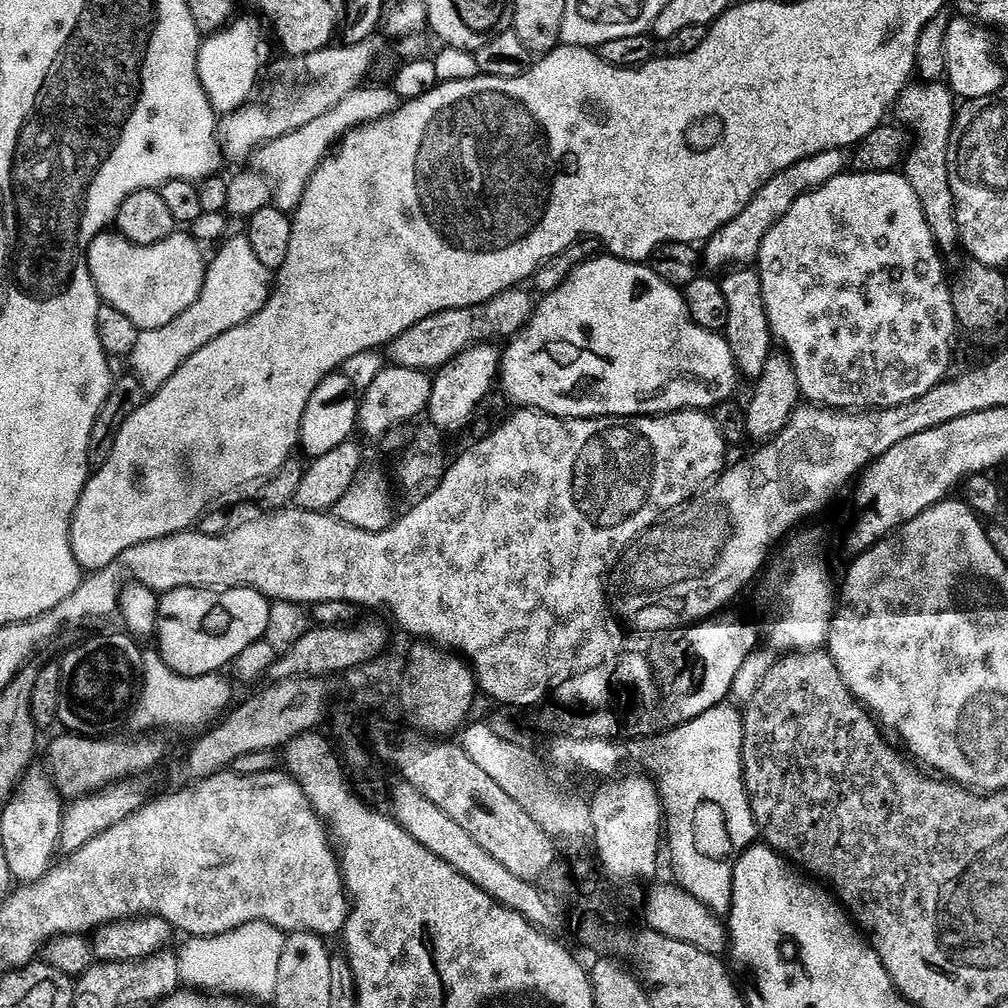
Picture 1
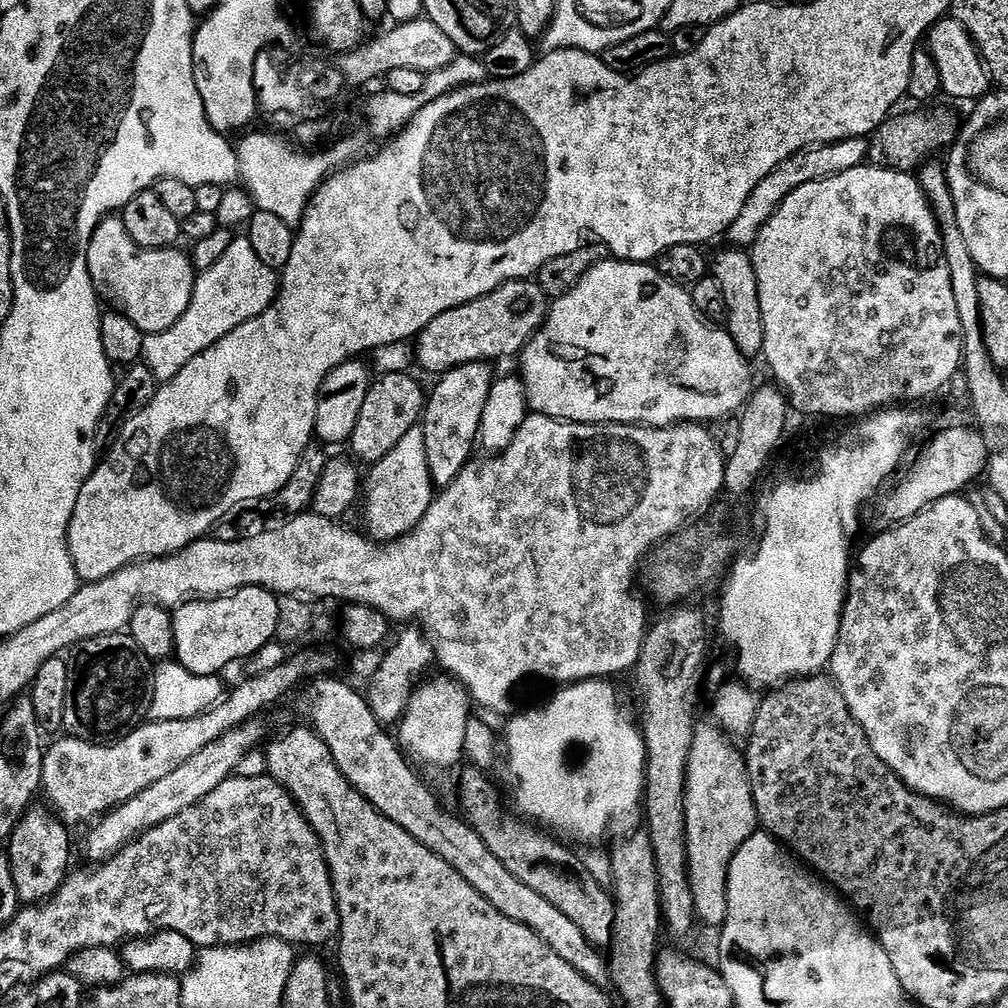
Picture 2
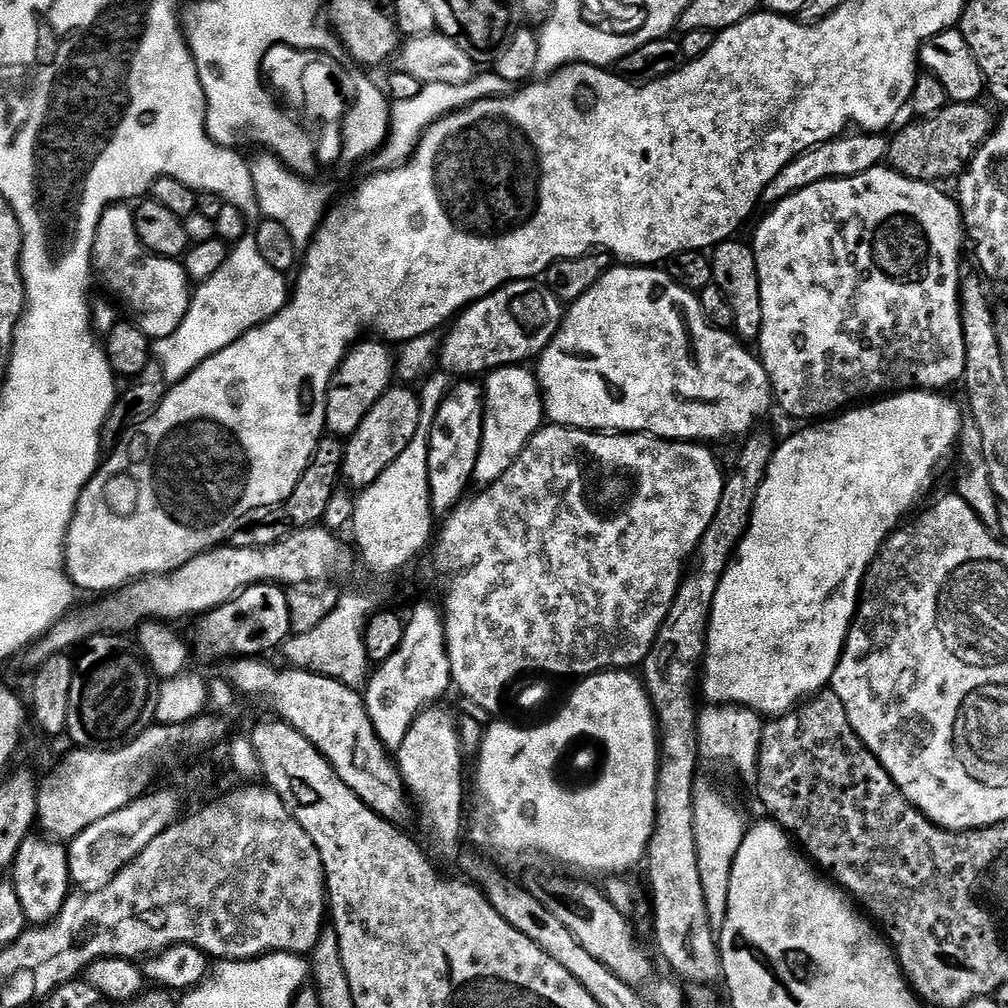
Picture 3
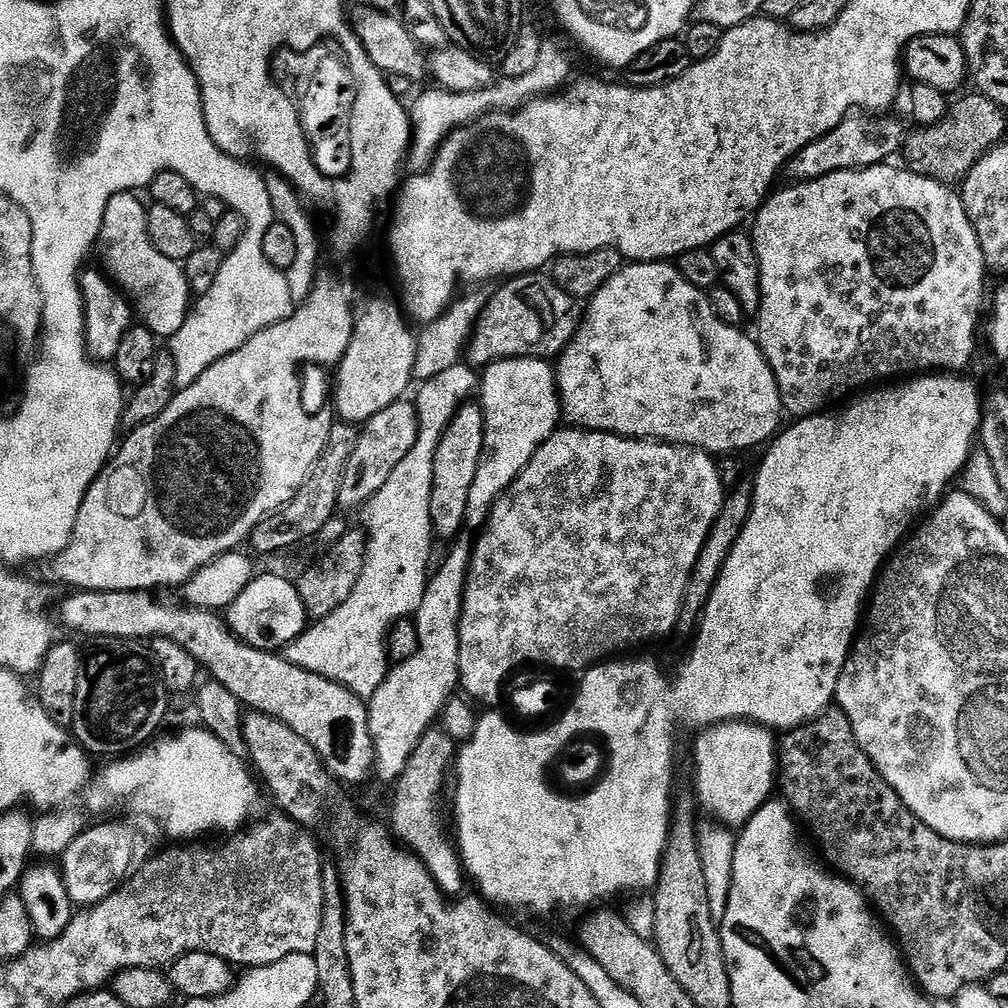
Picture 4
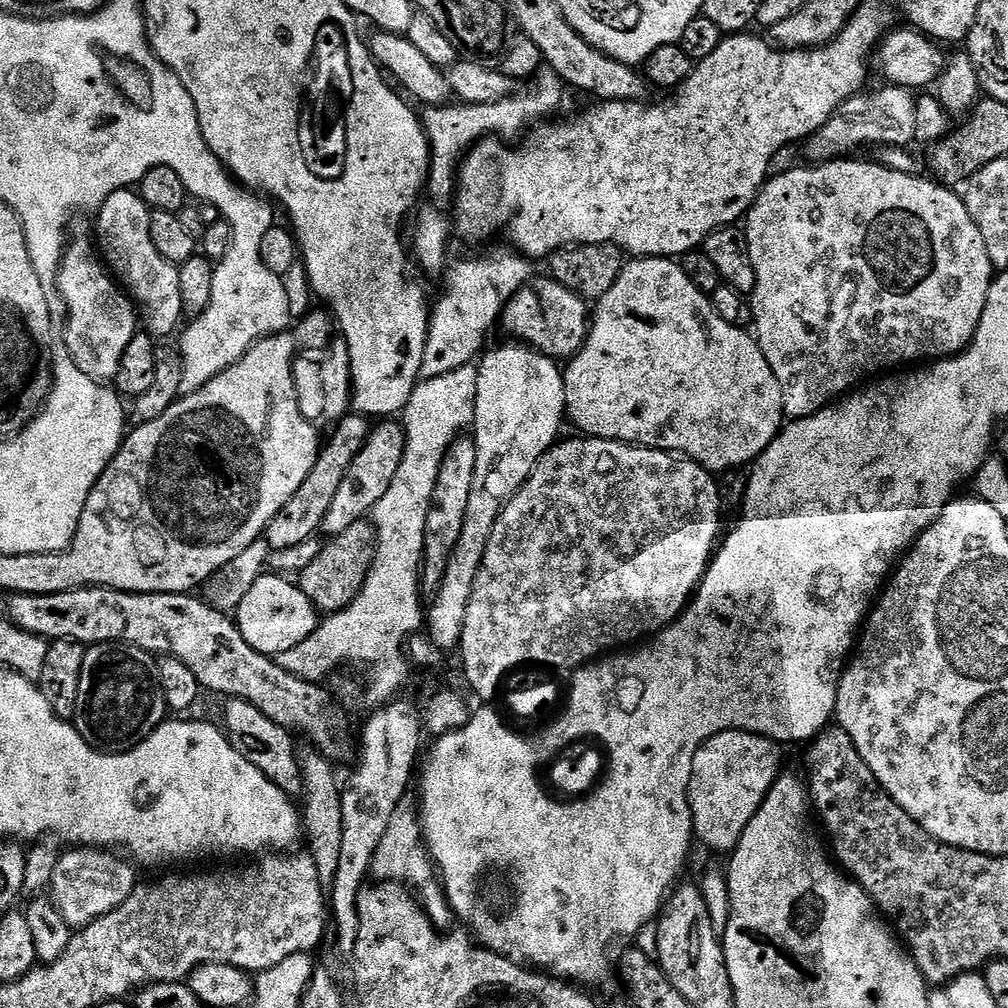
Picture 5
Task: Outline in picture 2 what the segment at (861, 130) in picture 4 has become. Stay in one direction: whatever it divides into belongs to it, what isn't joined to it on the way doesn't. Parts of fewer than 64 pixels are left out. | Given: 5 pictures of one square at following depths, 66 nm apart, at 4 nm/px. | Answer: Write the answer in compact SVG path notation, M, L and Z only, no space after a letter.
M863 136L840 140L836 144L822 144L801 152L799 156L792 156L782 166L775 168L762 182L758 182L754 194L750 194L746 206L742 206L742 214L738 214L735 227L753 228L753 230L764 228L766 222L770 222L772 215L782 206L784 199L794 190L798 190L798 186L806 186L806 182L825 180L846 170L859 168L867 161L864 159L869 159L869 156L870 144Z

